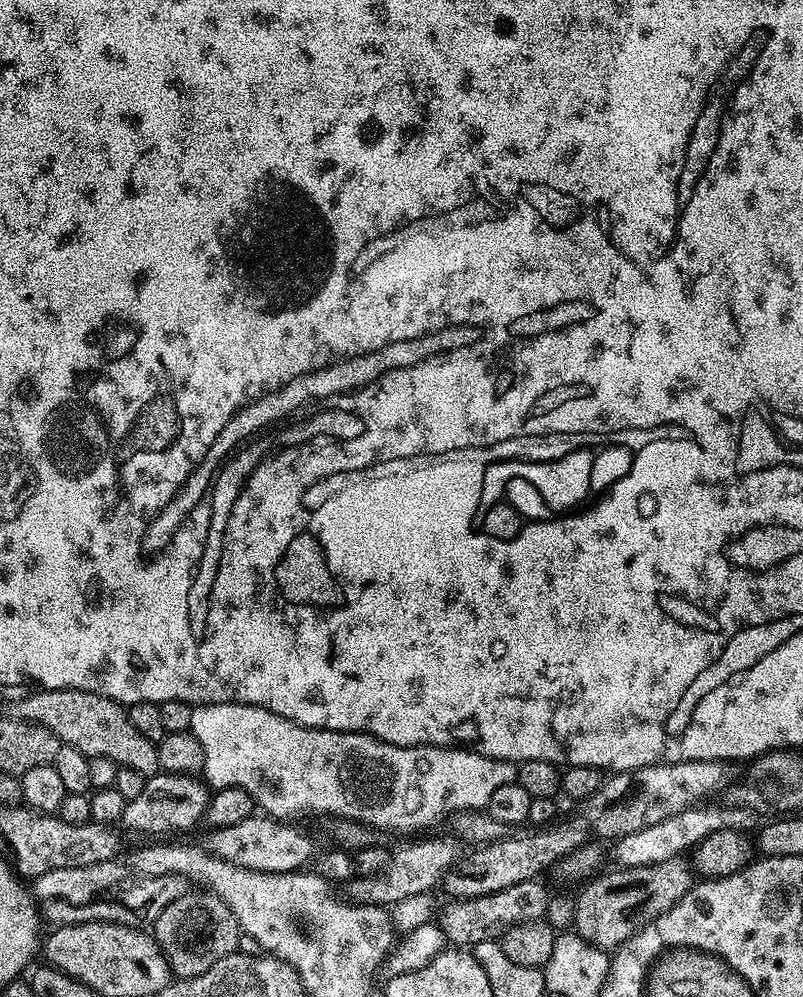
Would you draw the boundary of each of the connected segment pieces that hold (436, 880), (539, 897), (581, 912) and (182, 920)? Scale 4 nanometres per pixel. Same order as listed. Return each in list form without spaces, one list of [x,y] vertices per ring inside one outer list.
[[[422,840],[418,844],[408,844],[397,852],[393,851],[389,855],[388,865],[378,874],[356,876],[347,881],[347,899],[360,906],[391,906],[402,902],[402,898],[410,898],[423,892],[431,893],[432,887],[441,883],[444,873],[453,867],[457,859],[457,845],[452,844],[446,840]]]
[[[539,879],[518,882],[518,886],[506,886],[494,894],[482,894],[469,900],[449,899],[444,909],[439,909],[438,925],[445,941],[452,946],[474,946],[478,942],[499,940],[510,926],[522,922],[545,919],[548,908],[548,892]]]
[[[679,855],[650,866],[620,866],[617,867],[617,872],[608,872],[605,876],[600,874],[589,879],[579,889],[580,897],[576,900],[576,935],[605,950],[619,948],[638,929],[645,928],[651,920],[670,910],[672,904],[677,904],[692,889],[694,868],[689,861],[687,864],[684,860],[687,859]]]
[[[189,890],[182,898],[170,902],[170,906],[158,914],[150,932],[156,937],[156,945],[164,951],[173,977],[181,980],[206,974],[214,962],[222,962],[222,958],[237,951],[241,933],[240,923],[234,918],[230,906],[211,890]]]

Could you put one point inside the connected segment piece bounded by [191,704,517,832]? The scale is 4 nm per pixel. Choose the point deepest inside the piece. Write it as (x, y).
(286, 767)

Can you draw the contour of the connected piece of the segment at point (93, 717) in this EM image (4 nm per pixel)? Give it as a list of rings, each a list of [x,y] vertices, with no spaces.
[[[53,688],[51,690],[34,690],[30,696],[24,697],[13,706],[11,715],[17,720],[31,720],[34,724],[44,724],[60,739],[61,744],[69,744],[89,758],[98,756],[110,758],[117,766],[138,770],[138,774],[144,777],[159,776],[162,769],[158,762],[158,750],[150,738],[143,736],[137,730],[128,717],[125,705],[116,700],[106,698],[102,694],[94,694],[86,690],[74,690],[73,688]]]

